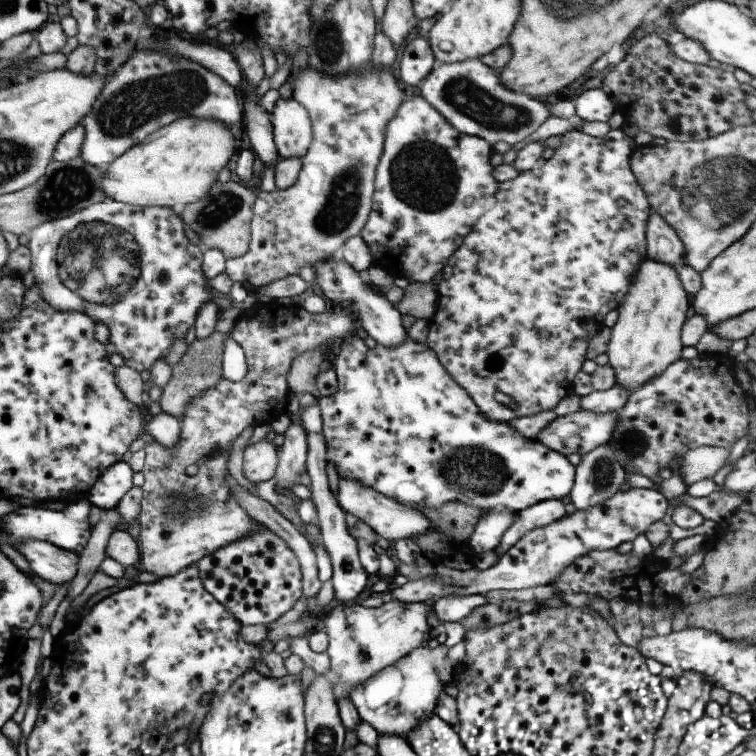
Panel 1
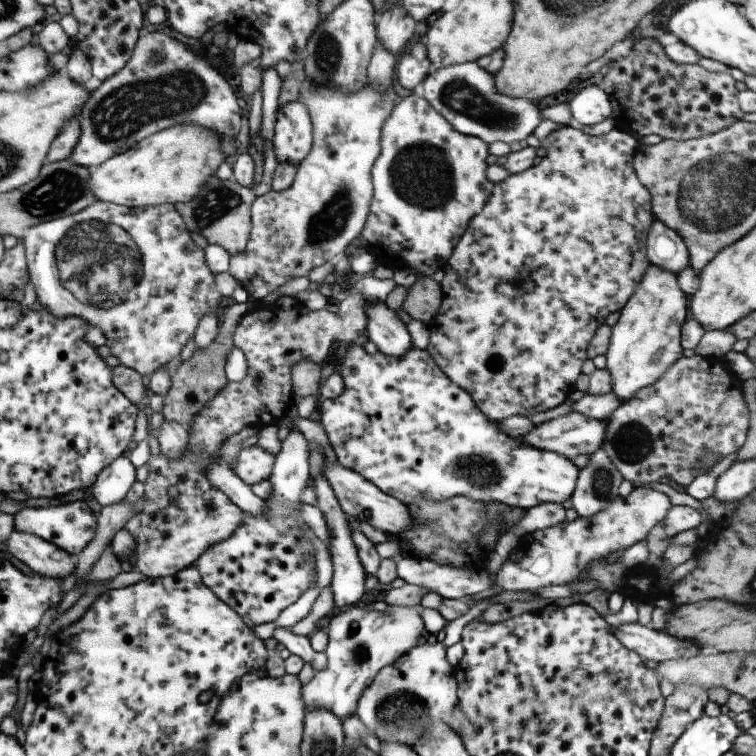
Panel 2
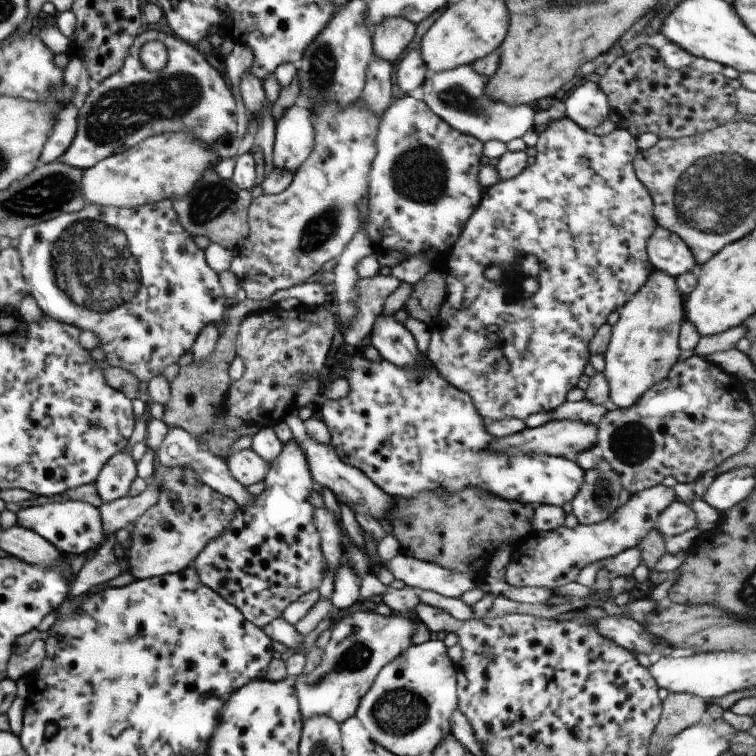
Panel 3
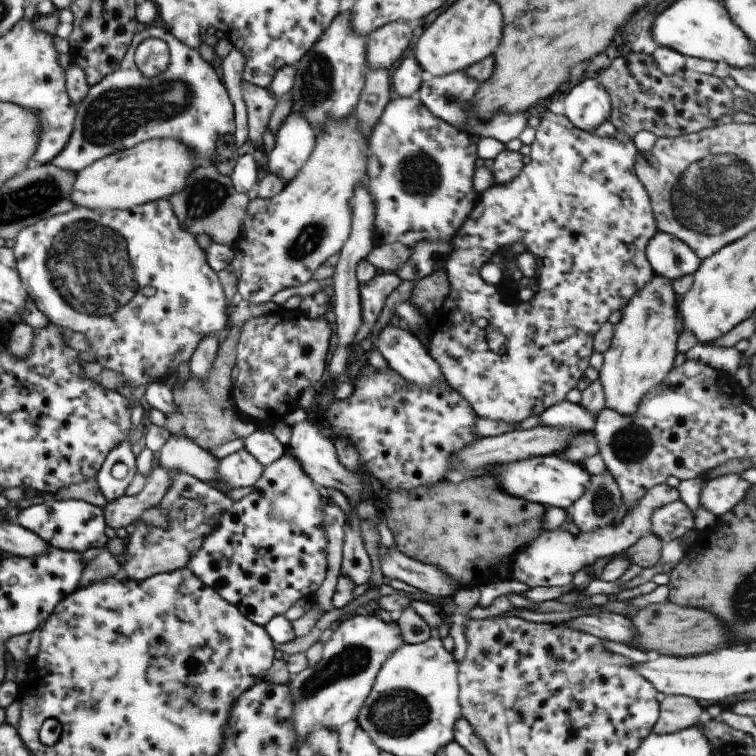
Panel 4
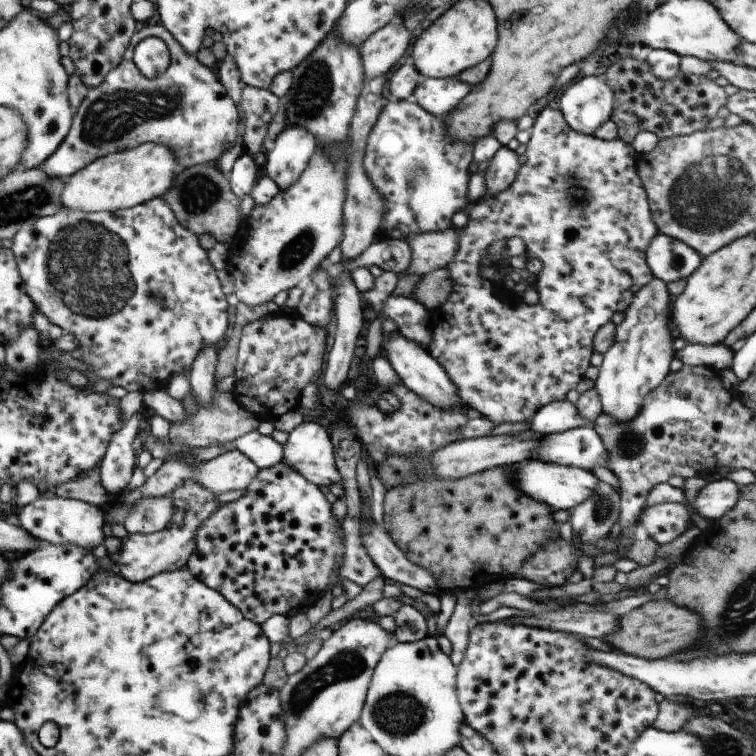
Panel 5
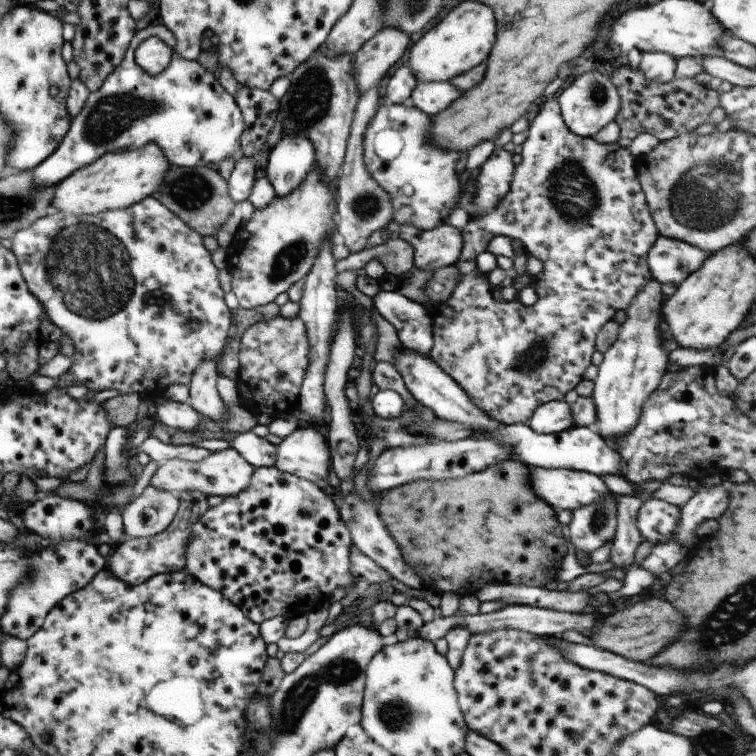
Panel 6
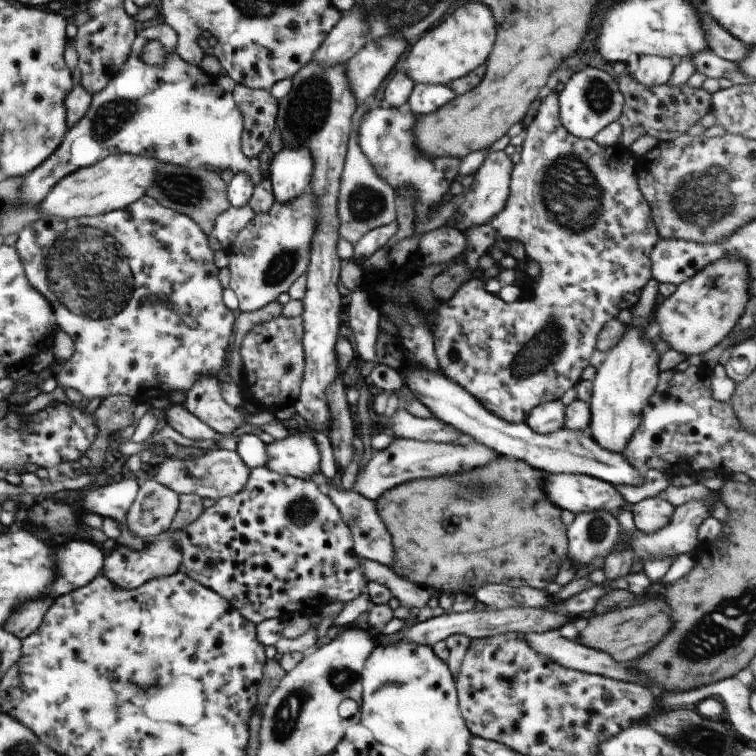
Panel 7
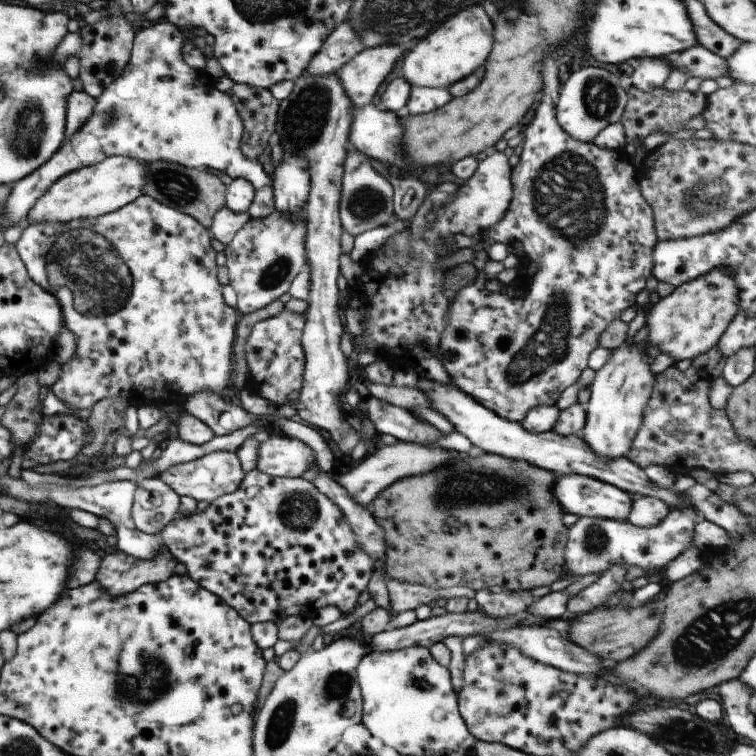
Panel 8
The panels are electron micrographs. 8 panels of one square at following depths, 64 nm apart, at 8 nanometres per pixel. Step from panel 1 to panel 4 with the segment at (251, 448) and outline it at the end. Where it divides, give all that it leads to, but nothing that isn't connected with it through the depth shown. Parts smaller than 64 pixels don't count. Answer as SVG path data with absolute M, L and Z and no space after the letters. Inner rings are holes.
M239 449L218 461L218 474L213 488L219 485L227 485L231 489L253 486L264 467L245 449Z

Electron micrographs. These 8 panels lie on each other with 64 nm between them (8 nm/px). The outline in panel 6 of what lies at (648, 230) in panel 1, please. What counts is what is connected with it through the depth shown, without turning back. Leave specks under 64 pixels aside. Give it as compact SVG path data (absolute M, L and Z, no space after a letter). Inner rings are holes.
M658 234L646 252L646 263L650 275L658 283L677 286L700 267L708 254L709 251Z

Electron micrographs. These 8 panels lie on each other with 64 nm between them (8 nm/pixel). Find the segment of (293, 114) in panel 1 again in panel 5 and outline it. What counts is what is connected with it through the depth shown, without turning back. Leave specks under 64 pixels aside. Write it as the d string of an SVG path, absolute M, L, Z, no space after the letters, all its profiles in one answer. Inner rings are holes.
M287 125L276 135L273 140L273 148L265 152L265 165L261 174L273 179L281 191L297 180L301 171L306 167L308 158L317 146L314 136L305 130L301 125Z

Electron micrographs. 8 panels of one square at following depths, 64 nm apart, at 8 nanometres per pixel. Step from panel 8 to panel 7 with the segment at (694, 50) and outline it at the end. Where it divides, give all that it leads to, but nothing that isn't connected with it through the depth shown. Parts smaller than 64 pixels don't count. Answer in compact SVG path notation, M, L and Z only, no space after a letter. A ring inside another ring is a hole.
M708 49L702 50L689 58L696 72L707 78L727 78L733 85L748 85L754 82L752 78L745 76L740 71L736 62L719 58Z

